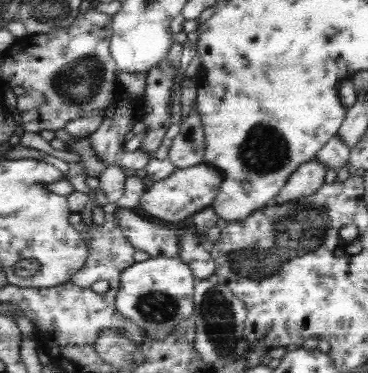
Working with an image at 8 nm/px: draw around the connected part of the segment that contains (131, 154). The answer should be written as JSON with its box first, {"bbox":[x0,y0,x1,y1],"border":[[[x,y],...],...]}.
{"bbox":[89,100,155,169],"border":[[[118,100],[116,105],[105,108],[105,120],[96,131],[89,135],[94,148],[99,152],[100,159],[109,165],[119,165],[126,169],[142,169],[148,165],[155,155],[141,149],[125,151],[124,135],[138,122],[135,110],[137,104],[132,100]]]}

